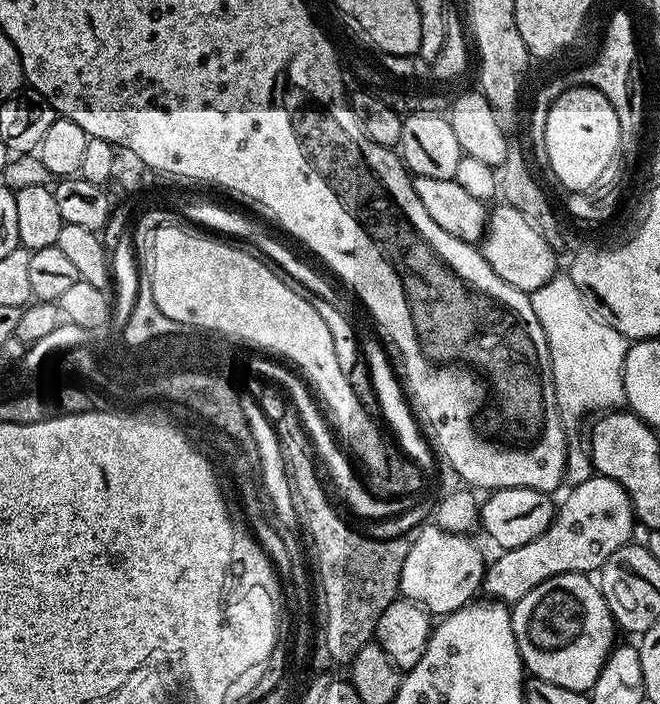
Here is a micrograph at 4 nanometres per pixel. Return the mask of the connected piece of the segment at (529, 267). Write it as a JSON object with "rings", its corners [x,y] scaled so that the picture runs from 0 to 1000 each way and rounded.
{"rings":[[[758,287],[739,303],[739,322],[733,325],[730,357],[736,372],[761,395],[785,412],[805,418],[844,391],[842,369],[845,361],[830,347],[823,332],[785,301],[779,293]]]}

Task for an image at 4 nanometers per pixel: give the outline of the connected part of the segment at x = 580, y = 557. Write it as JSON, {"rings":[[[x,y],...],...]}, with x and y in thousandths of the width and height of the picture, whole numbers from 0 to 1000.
{"rings":[[[898,673],[879,688],[867,688],[862,695],[861,706],[847,712],[833,747],[815,759],[809,770],[759,783],[758,791],[738,803],[730,835],[744,851],[780,855],[809,838],[809,832],[845,815],[908,814],[918,793],[959,766],[958,754],[967,750],[964,729],[958,726],[948,696],[936,690],[936,685],[923,676]]]}

